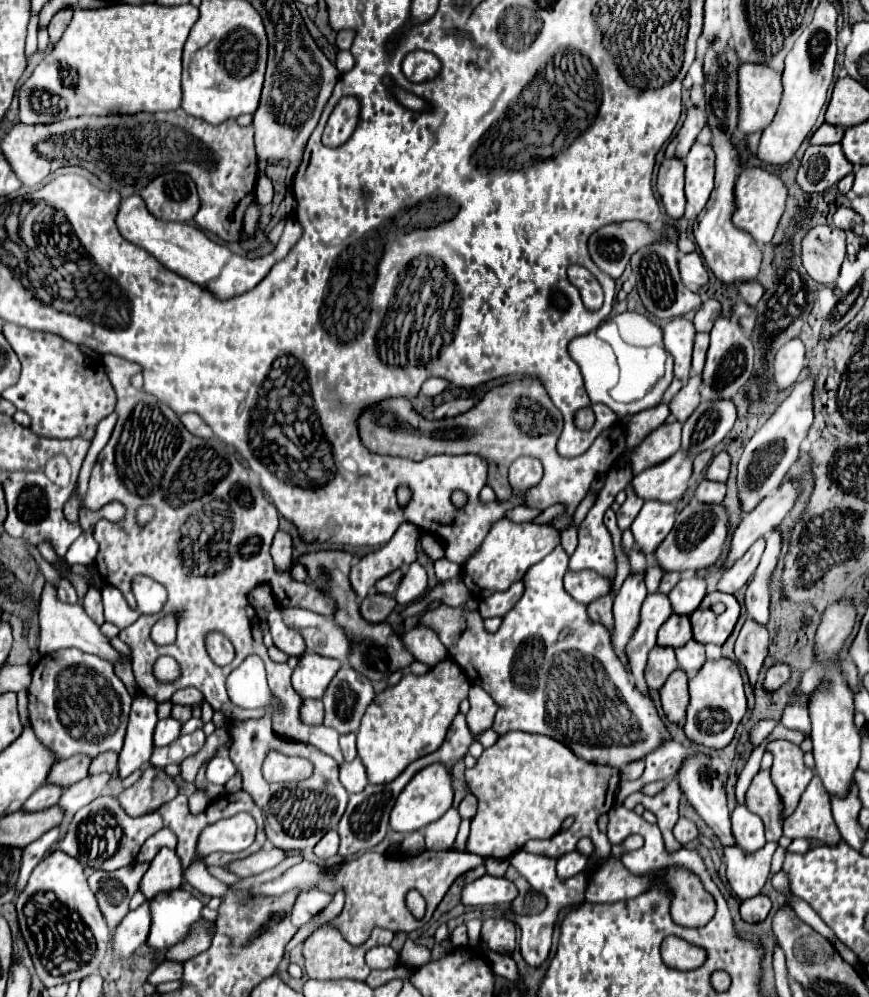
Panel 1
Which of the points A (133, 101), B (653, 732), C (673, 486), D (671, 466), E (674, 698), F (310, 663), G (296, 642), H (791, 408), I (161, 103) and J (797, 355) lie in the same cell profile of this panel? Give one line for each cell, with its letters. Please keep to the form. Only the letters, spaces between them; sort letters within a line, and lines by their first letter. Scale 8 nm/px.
A I
B
C D
E
F
G
H
J

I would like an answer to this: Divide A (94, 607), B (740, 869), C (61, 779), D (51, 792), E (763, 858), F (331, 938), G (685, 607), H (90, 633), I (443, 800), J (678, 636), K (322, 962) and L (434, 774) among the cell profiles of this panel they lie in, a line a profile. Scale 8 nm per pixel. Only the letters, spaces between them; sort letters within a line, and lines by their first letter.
A
B E
C
D
F K
G
H
I L
J

